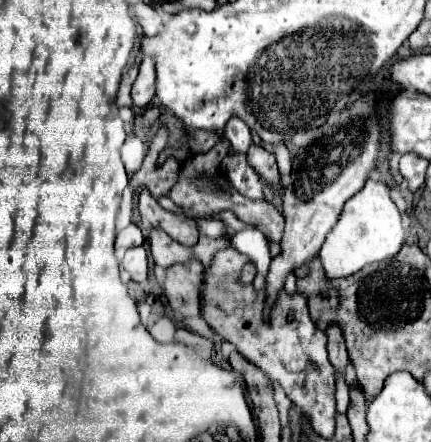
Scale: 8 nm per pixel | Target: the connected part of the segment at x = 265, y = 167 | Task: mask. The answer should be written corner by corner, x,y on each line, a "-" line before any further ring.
251,145
249,147
249,153
247,153
247,161
249,165
273,187
277,189
279,183
281,183
281,173
279,173
279,167
277,167
277,161
275,161
275,155
269,153
267,149
263,149
261,145

